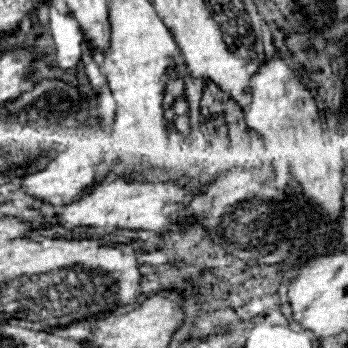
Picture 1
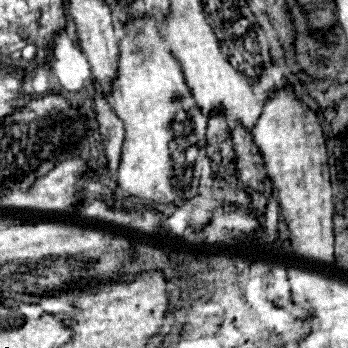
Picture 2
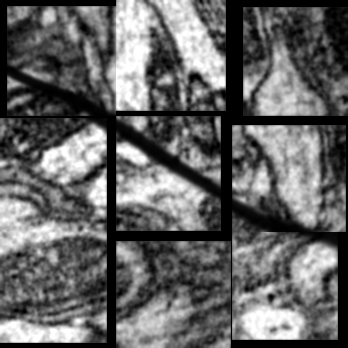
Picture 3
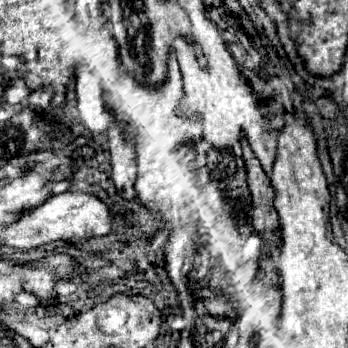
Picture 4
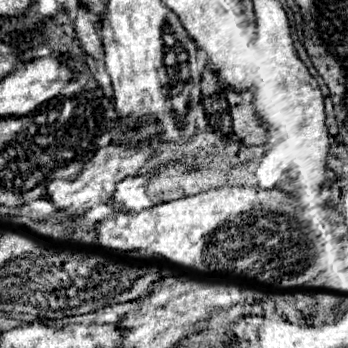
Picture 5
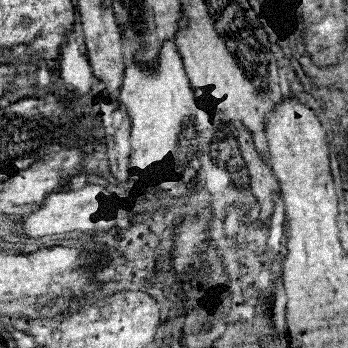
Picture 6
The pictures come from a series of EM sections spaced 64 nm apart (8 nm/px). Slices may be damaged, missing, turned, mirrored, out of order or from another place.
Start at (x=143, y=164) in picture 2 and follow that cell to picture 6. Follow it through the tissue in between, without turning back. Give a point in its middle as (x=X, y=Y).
(x=160, y=102)

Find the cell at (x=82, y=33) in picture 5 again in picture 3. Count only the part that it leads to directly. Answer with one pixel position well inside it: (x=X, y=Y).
(x=93, y=61)

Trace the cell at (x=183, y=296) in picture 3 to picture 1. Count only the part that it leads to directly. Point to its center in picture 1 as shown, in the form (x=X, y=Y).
(x=126, y=346)

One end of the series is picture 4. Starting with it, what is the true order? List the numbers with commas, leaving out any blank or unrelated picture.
4, 6, 2, 1, 3, 5

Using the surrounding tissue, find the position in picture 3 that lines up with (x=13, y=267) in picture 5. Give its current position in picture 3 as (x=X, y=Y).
(x=2, y=263)

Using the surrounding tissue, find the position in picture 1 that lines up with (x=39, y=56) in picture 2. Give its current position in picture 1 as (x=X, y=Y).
(x=35, y=44)

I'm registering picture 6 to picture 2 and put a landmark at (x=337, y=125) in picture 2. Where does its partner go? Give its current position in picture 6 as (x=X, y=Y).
(x=339, y=115)

